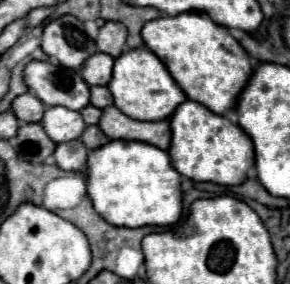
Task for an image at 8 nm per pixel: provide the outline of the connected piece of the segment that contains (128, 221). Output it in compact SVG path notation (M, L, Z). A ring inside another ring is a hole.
M116 139L90 151L86 161L86 189L98 215L118 227L170 227L182 215L180 175L170 165L168 153L150 147L150 143Z

